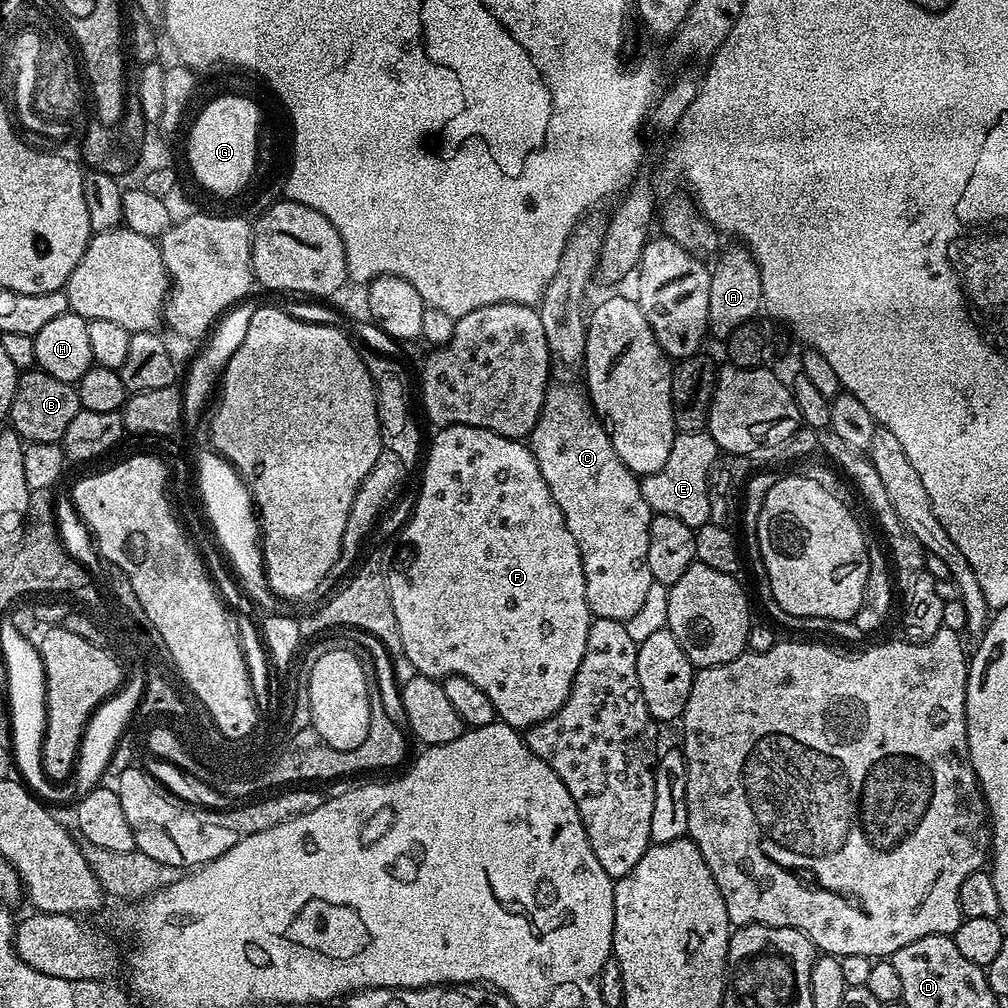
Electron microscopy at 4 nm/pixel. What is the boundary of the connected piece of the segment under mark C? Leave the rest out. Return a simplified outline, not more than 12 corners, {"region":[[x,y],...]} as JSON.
{"region":[[553,383],[532,457],[593,617],[654,582],[654,513],[587,395]]}

